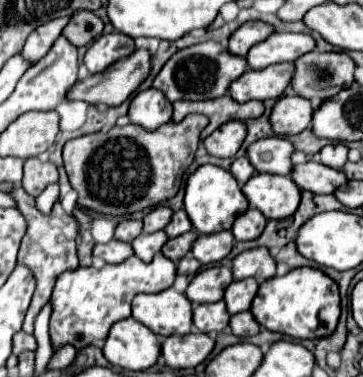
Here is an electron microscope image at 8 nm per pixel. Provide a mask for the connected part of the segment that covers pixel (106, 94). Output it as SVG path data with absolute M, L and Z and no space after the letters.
M137 49L133 55L109 65L105 71L97 73L97 75L87 75L83 81L77 81L69 93L67 93L67 101L85 101L89 105L121 105L131 93L137 91L137 87L145 81L145 77L149 75L151 69L151 55L147 49Z

